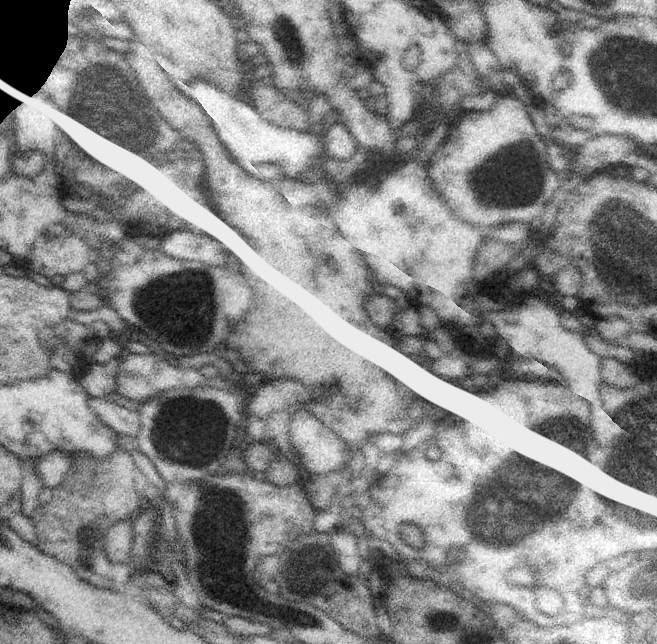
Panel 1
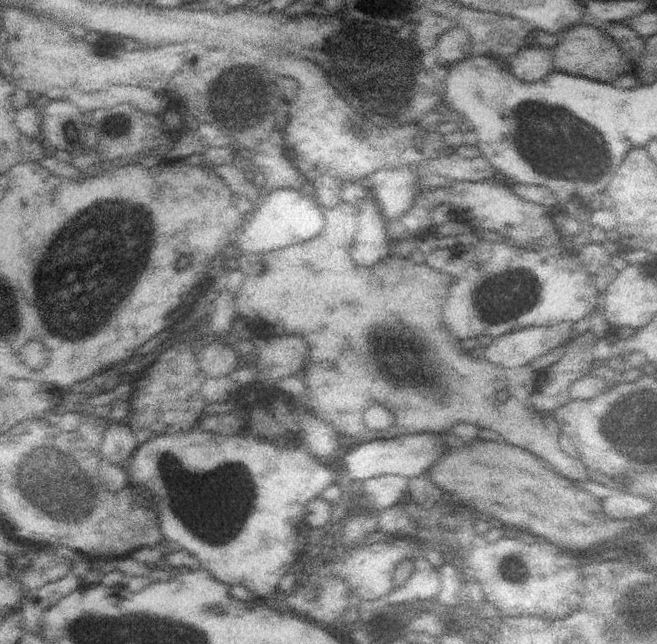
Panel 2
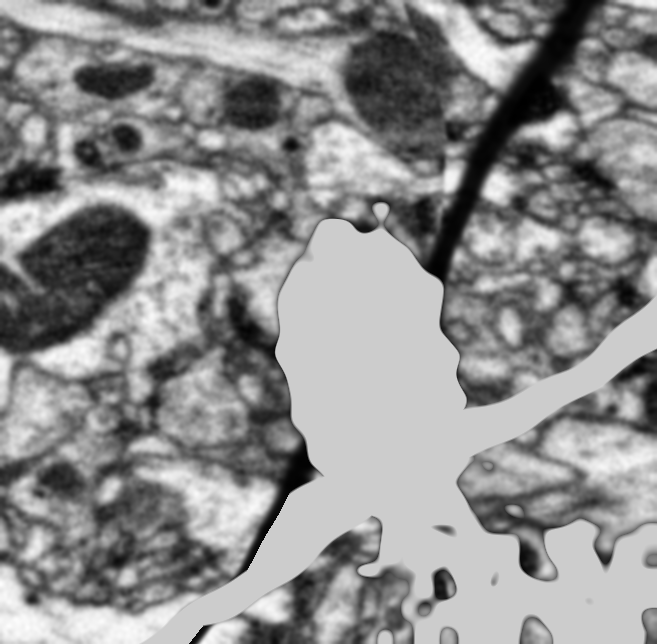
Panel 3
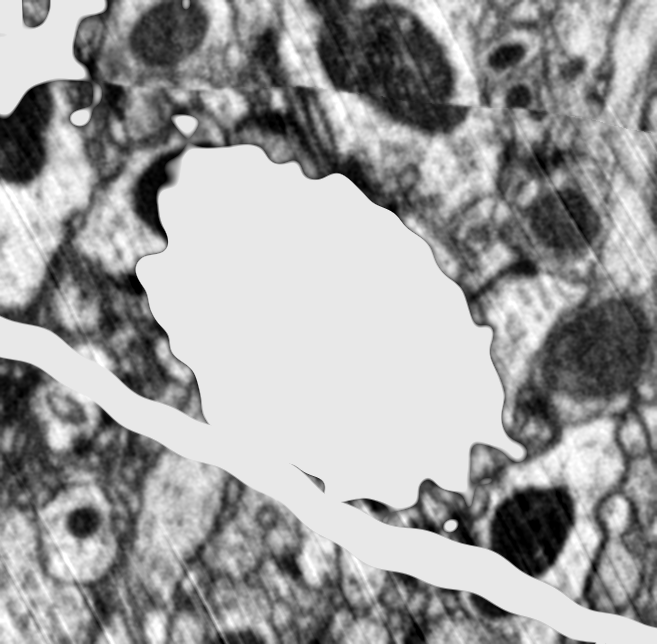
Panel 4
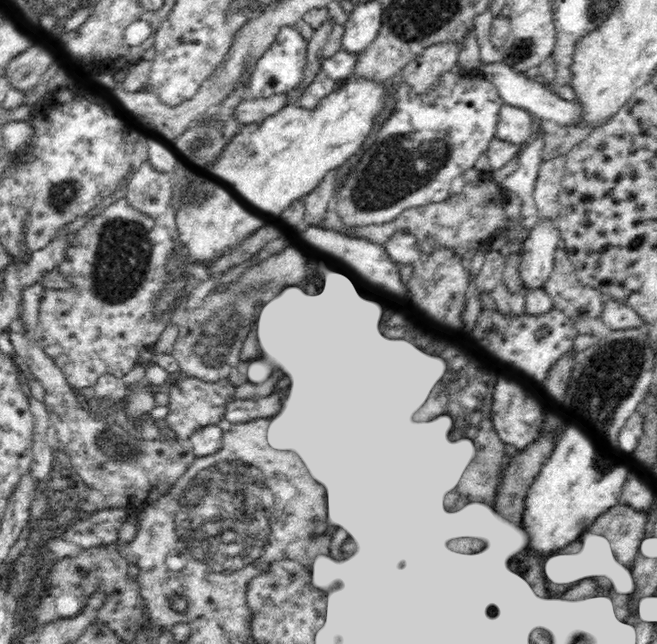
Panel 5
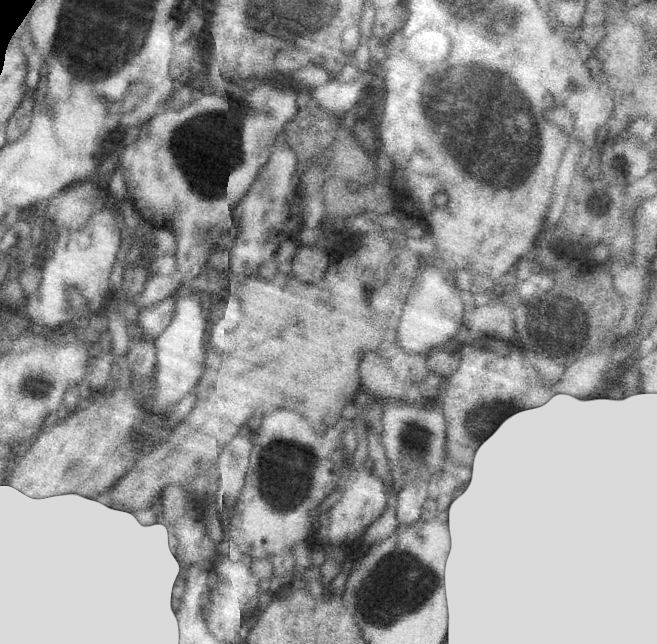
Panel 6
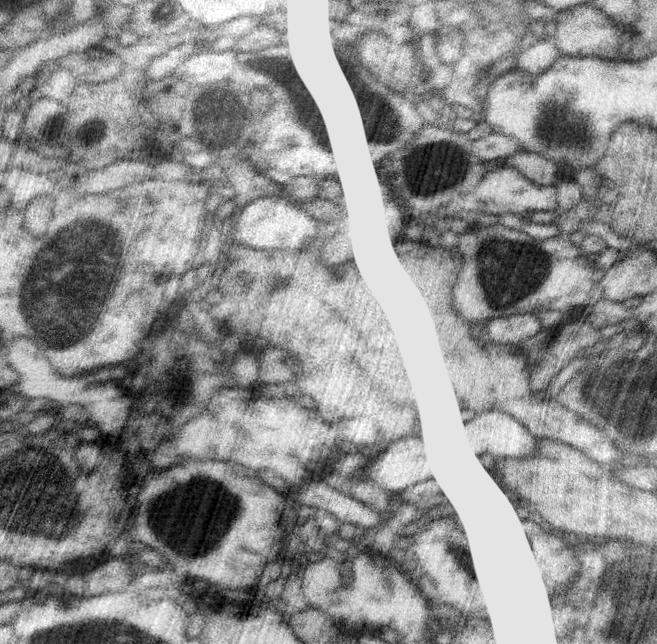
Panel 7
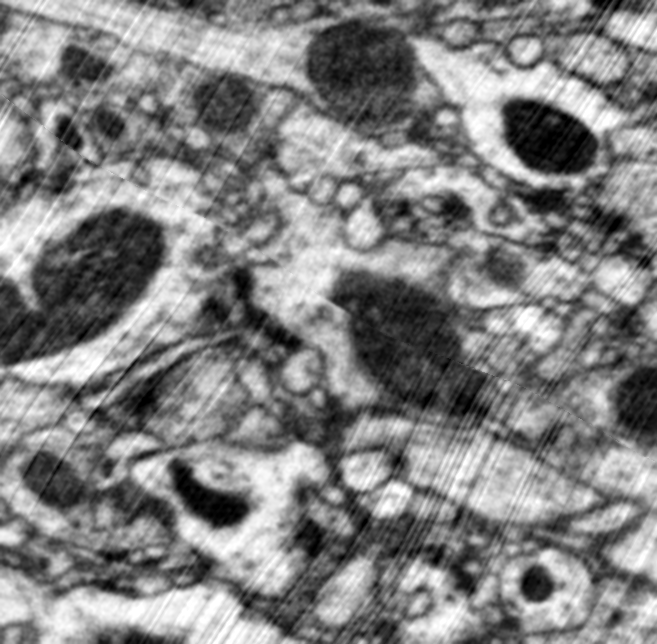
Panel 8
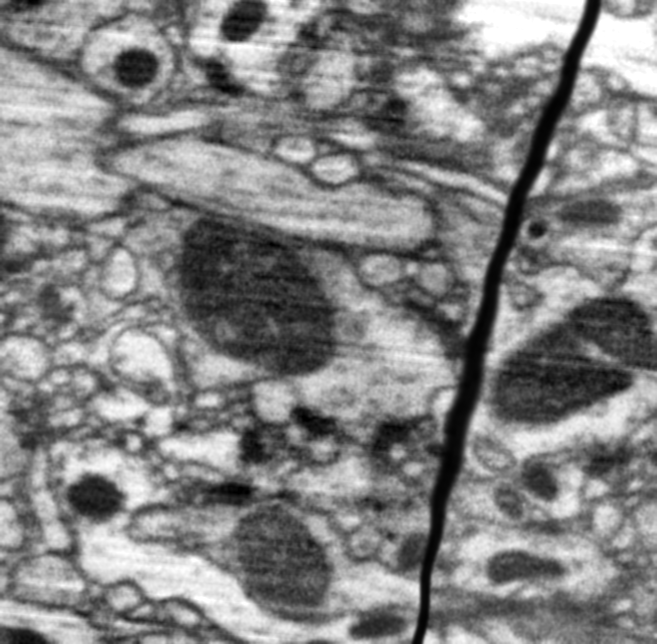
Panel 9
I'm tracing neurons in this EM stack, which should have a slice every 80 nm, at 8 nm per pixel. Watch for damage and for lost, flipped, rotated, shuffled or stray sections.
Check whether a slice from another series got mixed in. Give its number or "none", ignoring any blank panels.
5

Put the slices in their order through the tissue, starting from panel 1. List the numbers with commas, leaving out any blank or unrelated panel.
1, 7, 6, 2, 4, 8, 3, 9

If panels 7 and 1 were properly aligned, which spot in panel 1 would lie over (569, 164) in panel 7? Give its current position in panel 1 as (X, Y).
(71, 371)

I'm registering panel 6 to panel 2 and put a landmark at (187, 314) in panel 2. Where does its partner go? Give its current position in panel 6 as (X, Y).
(391, 188)

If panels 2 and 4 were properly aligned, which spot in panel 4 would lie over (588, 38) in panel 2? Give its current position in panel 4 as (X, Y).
(631, 570)

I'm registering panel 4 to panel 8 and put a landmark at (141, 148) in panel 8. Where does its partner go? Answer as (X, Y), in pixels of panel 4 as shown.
(517, 137)

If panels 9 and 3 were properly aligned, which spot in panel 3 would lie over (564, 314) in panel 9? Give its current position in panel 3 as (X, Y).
(72, 330)

